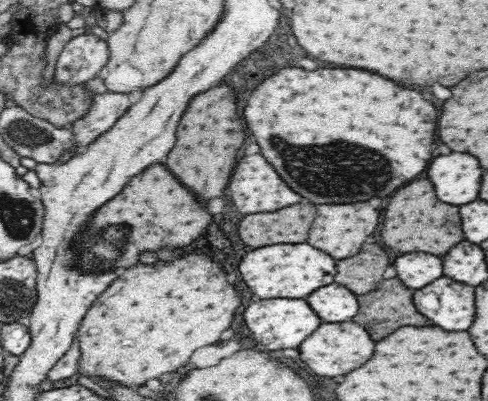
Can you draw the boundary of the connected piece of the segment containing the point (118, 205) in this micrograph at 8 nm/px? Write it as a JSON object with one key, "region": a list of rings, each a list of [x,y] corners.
{"region":[[[153,164],[147,168],[147,172],[135,176],[133,180],[127,182],[127,188],[114,196],[108,203],[105,203],[90,218],[88,227],[78,236],[76,240],[76,250],[80,253],[80,265],[83,268],[129,268],[139,262],[139,254],[143,250],[155,252],[157,248],[183,248],[191,244],[195,238],[199,238],[207,224],[211,222],[211,214],[203,206],[203,202],[179,184],[175,176],[163,166],[163,164]]]}

